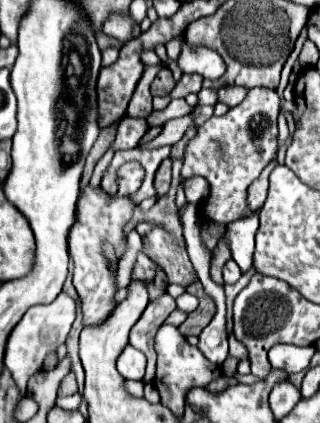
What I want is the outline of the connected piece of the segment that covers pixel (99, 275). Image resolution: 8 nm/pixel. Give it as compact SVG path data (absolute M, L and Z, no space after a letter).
M128 162L122 164L116 172L118 180L118 194L108 196L102 188L90 188L82 192L78 200L78 214L76 224L70 228L70 256L74 260L74 288L82 300L82 314L84 314L84 326L98 324L108 318L112 308L116 306L114 294L116 294L116 274L110 272L108 260L102 254L102 242L110 242L114 246L122 244L122 228L126 222L130 222L134 212L134 202L130 200L130 194L134 194L142 180L144 180L144 168L140 162Z

